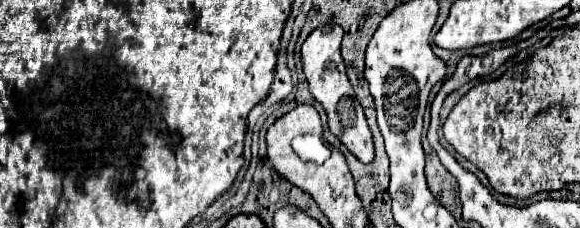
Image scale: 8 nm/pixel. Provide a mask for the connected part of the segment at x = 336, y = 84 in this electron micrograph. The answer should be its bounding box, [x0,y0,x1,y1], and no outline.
[301,25,375,163]

